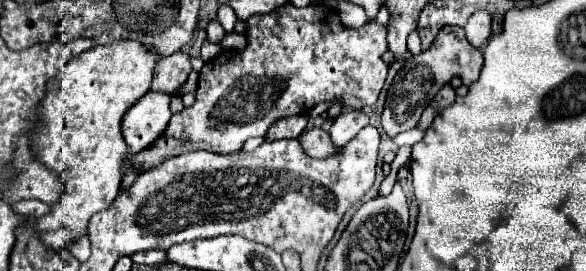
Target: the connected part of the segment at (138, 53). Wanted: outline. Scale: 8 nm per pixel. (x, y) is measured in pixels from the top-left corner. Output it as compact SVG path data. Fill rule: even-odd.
M119 40L119 42L107 44L107 46L93 46L91 50L79 54L65 66L59 84L53 82L49 86L47 98L43 98L43 104L39 106L39 114L37 114L39 122L35 124L37 128L33 130L33 136L31 136L31 140L33 140L31 146L37 154L37 158L47 168L55 170L57 174L61 174L65 178L65 194L63 194L61 202L51 208L49 216L33 220L35 230L41 232L41 240L47 244L47 248L61 250L61 248L69 246L71 242L75 242L79 236L87 234L89 218L95 212L107 208L119 194L121 178L123 178L125 166L129 162L129 146L121 134L121 120L123 120L123 114L143 94L149 92L151 76L153 76L153 68L155 68L157 60L159 60L159 56L153 50L149 50L141 42L133 42L133 40Z

